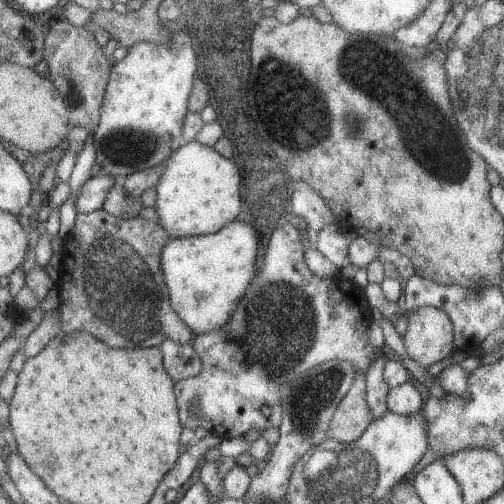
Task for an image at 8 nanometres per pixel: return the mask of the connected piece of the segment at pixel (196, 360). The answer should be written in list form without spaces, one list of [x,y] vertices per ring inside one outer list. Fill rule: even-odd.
[[[170,338],[161,342],[159,349],[163,354],[163,365],[172,380],[184,380],[198,376],[203,364],[192,343],[176,344]]]

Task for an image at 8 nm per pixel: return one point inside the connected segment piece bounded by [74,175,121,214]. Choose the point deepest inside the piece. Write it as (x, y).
(89, 197)

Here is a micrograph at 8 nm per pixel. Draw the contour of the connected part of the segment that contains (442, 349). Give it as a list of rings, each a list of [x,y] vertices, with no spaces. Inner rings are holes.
[[[422,306],[405,314],[408,326],[403,339],[412,360],[428,369],[456,351],[454,326],[446,312]]]

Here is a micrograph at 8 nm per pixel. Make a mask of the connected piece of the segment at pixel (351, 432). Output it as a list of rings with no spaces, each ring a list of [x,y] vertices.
[[[357,373],[350,390],[340,401],[330,421],[328,439],[350,444],[357,441],[374,419],[366,402],[366,376]]]

